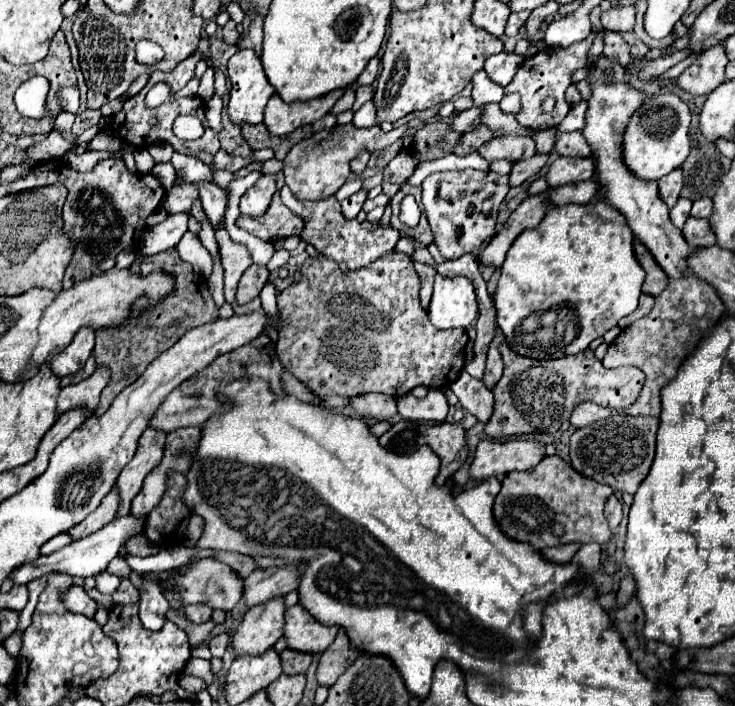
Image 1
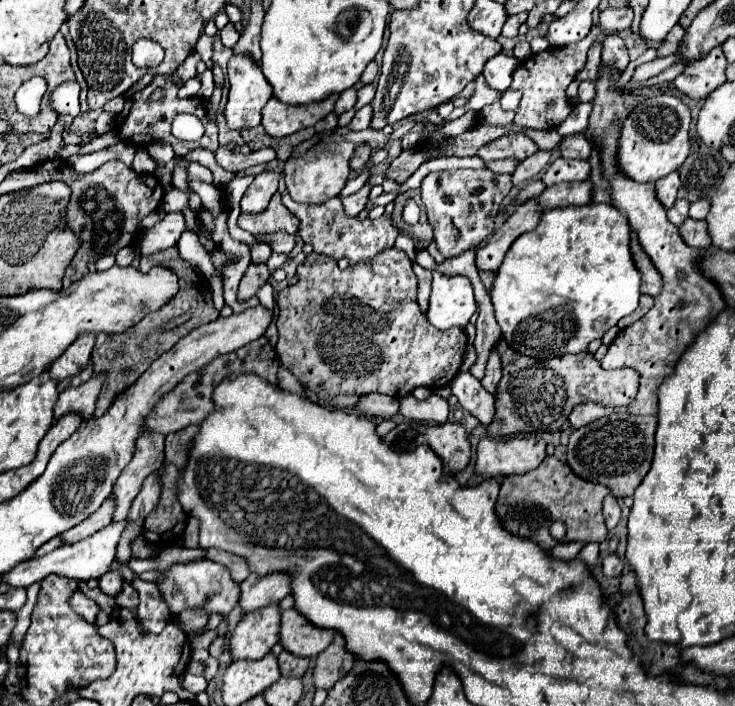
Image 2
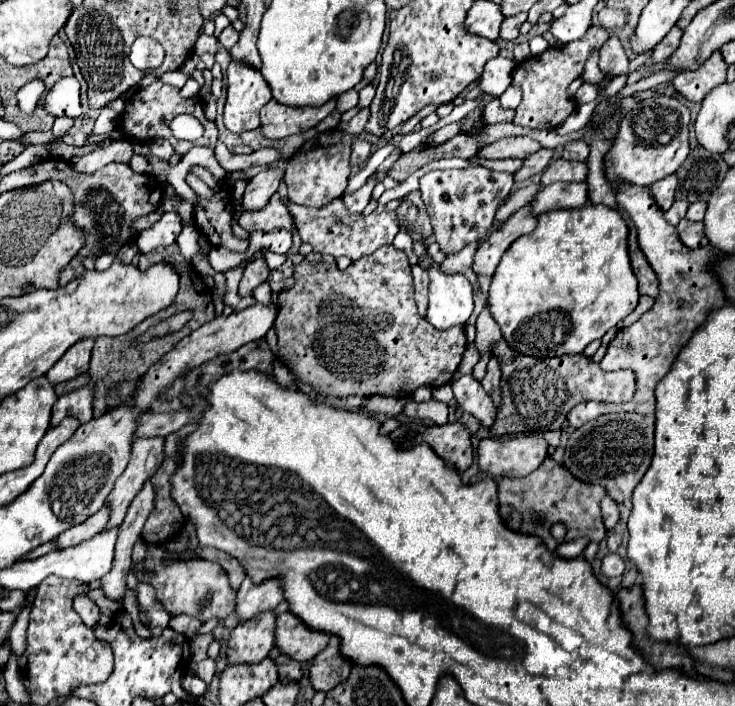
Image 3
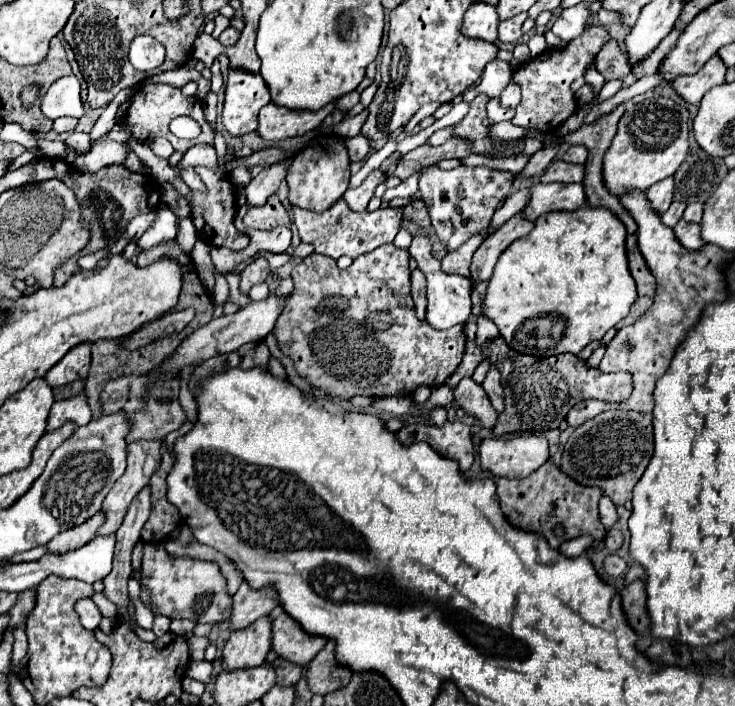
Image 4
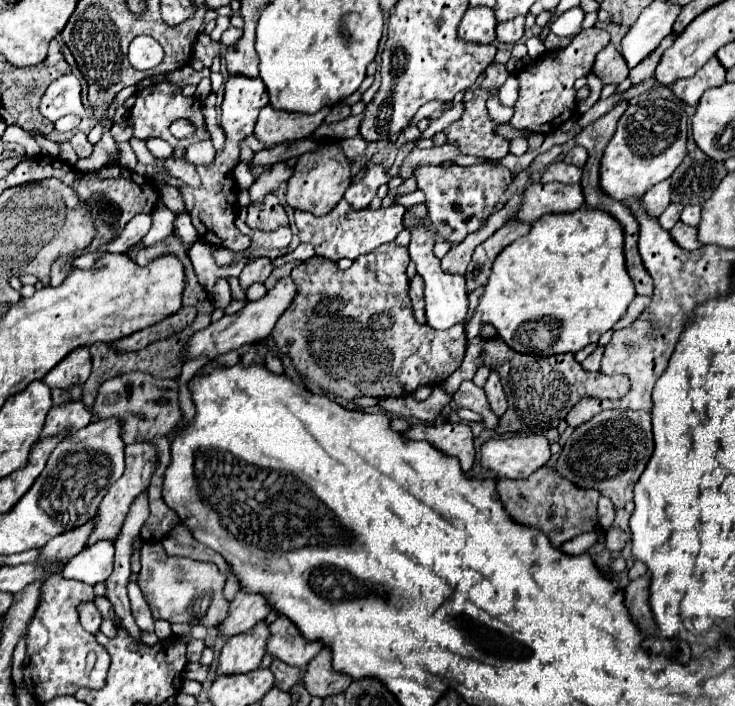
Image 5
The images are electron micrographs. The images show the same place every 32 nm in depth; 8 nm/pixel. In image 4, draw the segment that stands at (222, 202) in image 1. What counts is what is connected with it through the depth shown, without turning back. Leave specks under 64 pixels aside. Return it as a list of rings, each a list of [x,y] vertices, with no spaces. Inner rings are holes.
[[[174,164],[172,166],[174,170],[178,170],[178,174],[180,174],[180,178],[192,188],[192,190],[204,190],[204,184],[202,184],[202,180],[200,180],[200,176],[194,172],[194,168],[190,166],[190,168],[184,168],[184,170],[180,170],[180,164]]]

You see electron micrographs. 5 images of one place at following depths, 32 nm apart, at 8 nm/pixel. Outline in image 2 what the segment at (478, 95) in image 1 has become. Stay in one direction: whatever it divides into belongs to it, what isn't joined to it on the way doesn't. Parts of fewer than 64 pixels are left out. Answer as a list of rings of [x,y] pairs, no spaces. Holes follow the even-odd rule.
[[[478,76],[476,80],[476,88],[474,88],[474,94],[472,94],[472,98],[462,106],[462,108],[456,108],[456,112],[452,112],[448,118],[444,118],[440,124],[446,124],[446,122],[452,122],[452,120],[456,120],[456,118],[460,118],[462,114],[466,114],[466,112],[470,112],[470,110],[482,110],[486,104],[492,104],[492,102],[496,102],[496,100],[500,100],[500,92],[496,92],[496,90],[492,90],[492,88],[488,88],[486,86],[486,80],[484,80],[484,76]]]

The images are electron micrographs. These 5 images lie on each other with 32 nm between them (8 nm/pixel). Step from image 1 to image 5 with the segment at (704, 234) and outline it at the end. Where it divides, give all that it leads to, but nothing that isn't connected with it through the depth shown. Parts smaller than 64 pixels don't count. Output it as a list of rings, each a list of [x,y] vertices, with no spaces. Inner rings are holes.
[[[676,222],[674,228],[670,230],[670,236],[684,250],[696,250],[700,246],[700,242],[696,240],[696,228],[688,228],[686,224]]]

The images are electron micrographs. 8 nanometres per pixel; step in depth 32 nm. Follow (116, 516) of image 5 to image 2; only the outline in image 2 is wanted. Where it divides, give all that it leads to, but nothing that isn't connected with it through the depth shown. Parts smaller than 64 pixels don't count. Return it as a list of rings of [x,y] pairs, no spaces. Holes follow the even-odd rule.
[[[140,436],[134,446],[134,456],[118,476],[112,500],[114,500],[114,516],[112,522],[120,522],[126,518],[128,508],[134,496],[140,492],[146,476],[154,474],[164,464],[164,436]]]

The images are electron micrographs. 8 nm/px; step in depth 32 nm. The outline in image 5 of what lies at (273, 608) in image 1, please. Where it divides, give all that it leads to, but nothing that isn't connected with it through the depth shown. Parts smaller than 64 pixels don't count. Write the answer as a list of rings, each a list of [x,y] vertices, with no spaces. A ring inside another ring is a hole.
[[[256,624],[252,632],[242,632],[240,636],[230,638],[218,658],[216,676],[234,676],[234,674],[246,674],[260,666],[264,652],[264,644],[268,642],[268,626]]]

